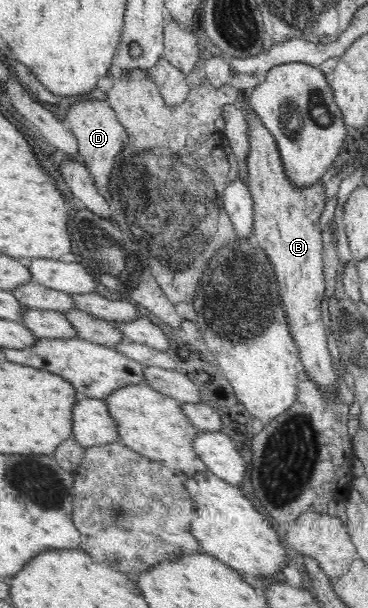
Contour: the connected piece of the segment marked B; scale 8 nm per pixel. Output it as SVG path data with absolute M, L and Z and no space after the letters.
M249 105L247 108L247 121L249 122L250 154L246 161L247 182L250 194L253 198L254 227L252 227L255 245L265 251L270 264L274 267L274 275L279 285L279 296L283 310L285 311L289 332L299 351L299 358L303 365L303 371L325 393L337 393L336 381L338 374L332 362L332 355L327 347L328 336L326 336L326 325L322 319L322 301L324 301L324 265L322 261L323 245L320 230L320 216L324 211L326 199L326 186L322 181L306 188L296 188L292 182L288 182L284 173L284 166L278 144L270 131L264 127L262 122Z

